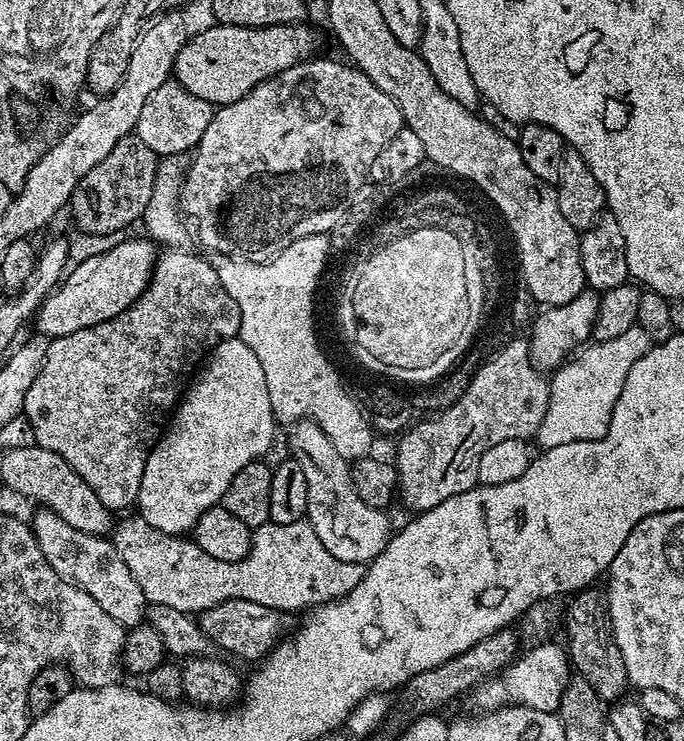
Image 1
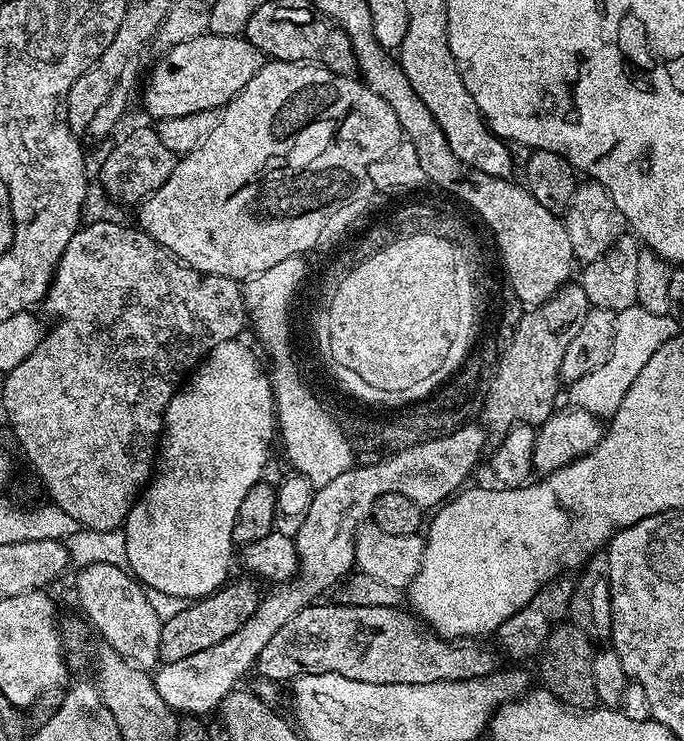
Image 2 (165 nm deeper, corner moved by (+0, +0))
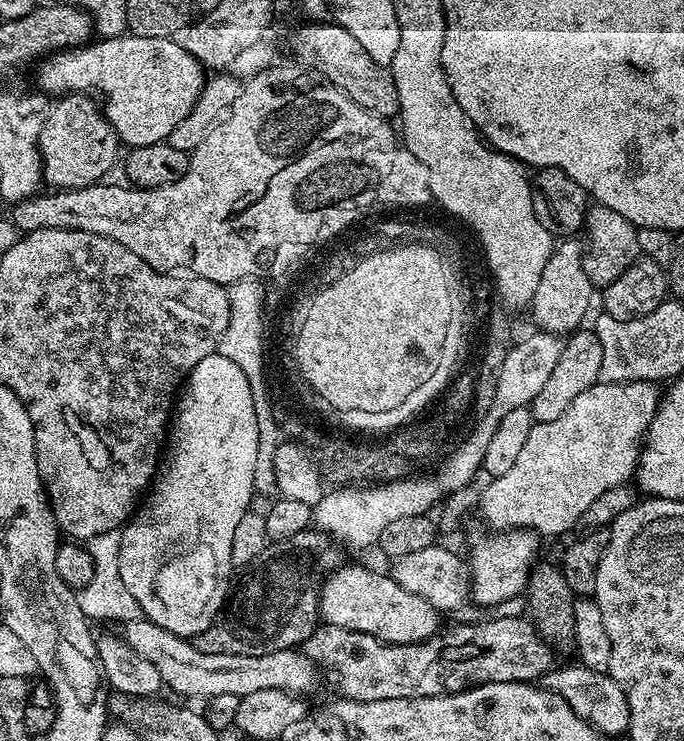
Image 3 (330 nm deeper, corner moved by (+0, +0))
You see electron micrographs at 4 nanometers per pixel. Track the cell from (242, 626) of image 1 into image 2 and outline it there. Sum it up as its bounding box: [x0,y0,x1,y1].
[255,602,497,684]

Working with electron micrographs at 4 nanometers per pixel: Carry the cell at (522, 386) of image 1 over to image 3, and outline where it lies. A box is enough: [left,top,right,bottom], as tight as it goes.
[531,238,594,338]

